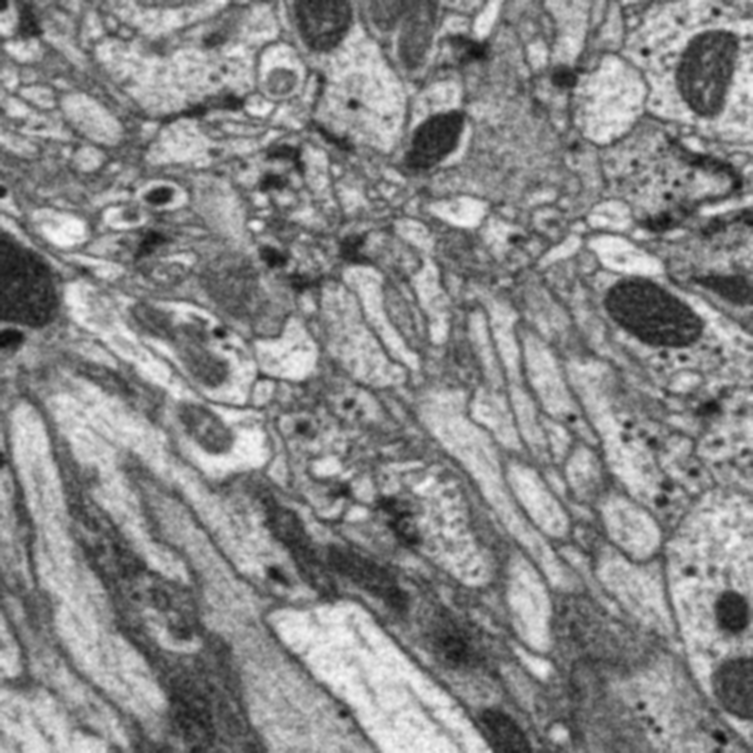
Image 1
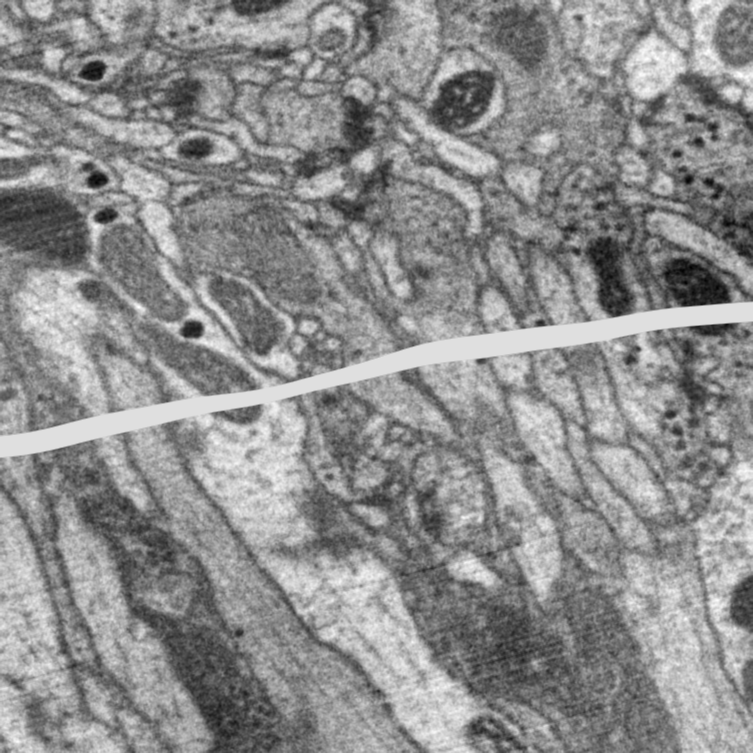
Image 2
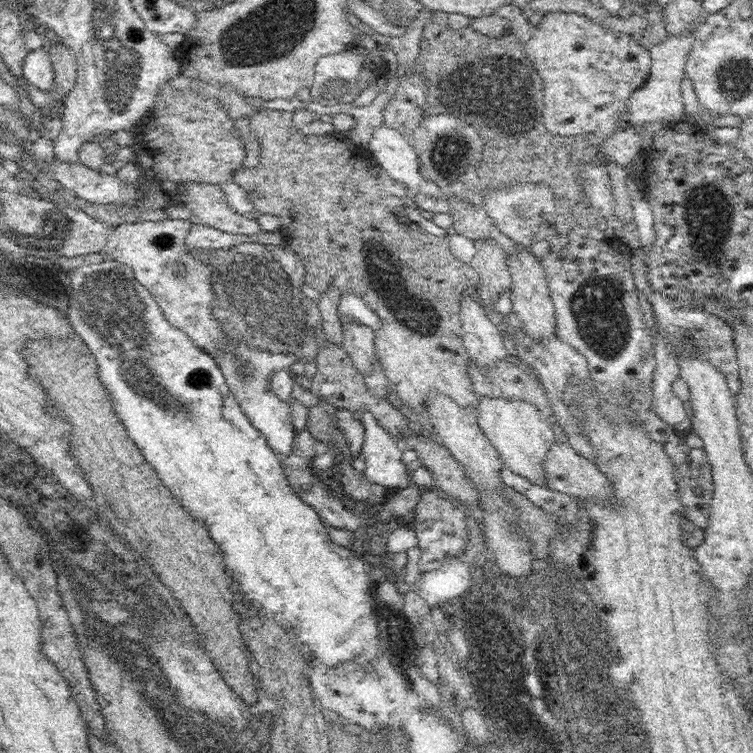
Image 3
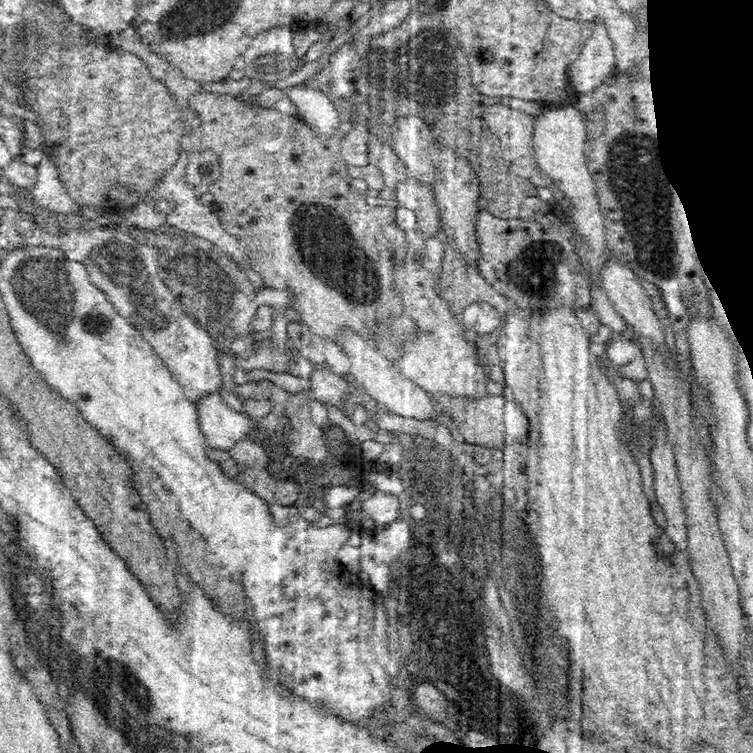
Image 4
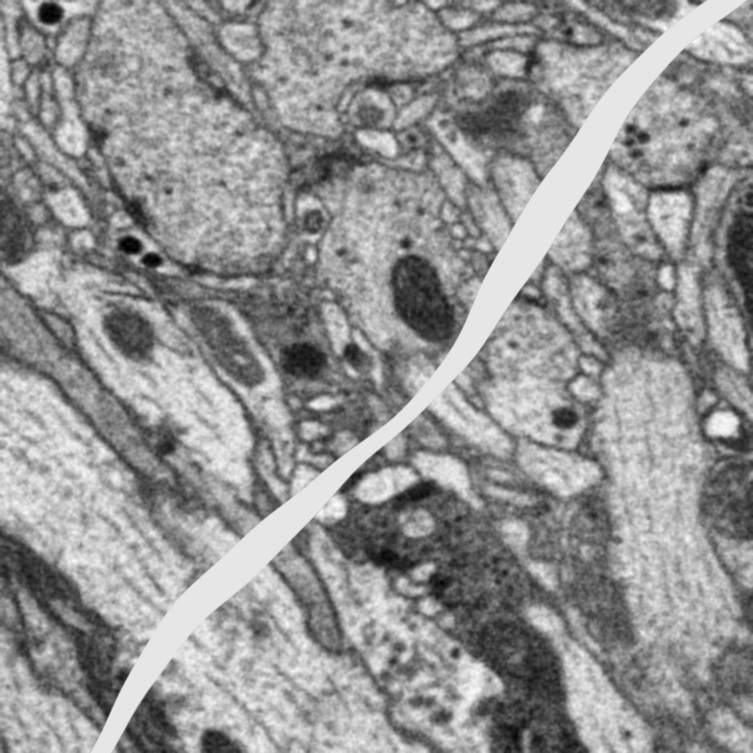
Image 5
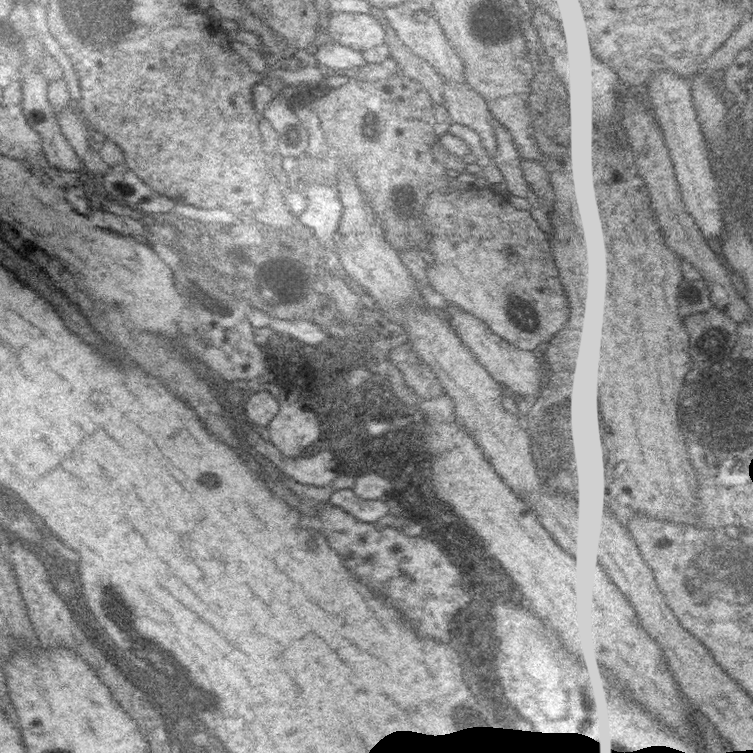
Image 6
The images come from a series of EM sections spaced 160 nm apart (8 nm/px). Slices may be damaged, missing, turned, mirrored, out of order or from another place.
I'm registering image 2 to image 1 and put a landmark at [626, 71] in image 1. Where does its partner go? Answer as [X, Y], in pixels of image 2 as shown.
[665, 34]

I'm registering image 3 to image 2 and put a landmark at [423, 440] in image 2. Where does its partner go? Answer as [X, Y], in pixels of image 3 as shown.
[409, 466]

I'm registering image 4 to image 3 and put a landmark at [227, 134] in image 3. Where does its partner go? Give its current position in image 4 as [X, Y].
[155, 114]

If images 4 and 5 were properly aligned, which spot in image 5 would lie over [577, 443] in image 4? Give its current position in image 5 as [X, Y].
[677, 515]

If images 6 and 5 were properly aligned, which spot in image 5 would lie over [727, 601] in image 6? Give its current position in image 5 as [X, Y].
[745, 701]

